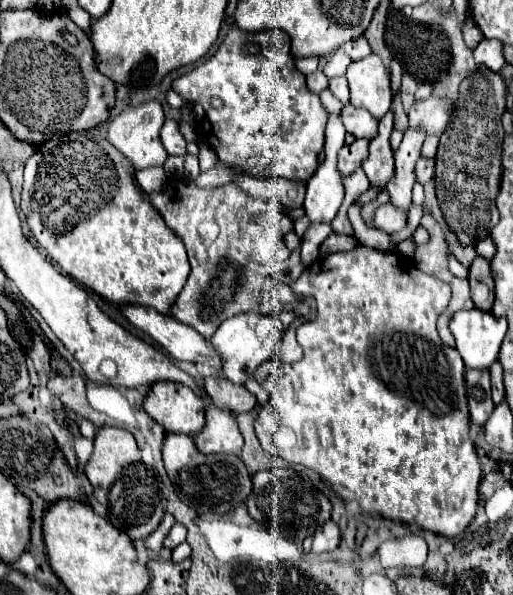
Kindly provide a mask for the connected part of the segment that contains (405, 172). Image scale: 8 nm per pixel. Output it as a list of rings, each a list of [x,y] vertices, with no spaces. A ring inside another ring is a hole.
[[[407,127],[403,131],[403,141],[395,151],[395,175],[389,181],[391,203],[409,211],[411,187],[415,183],[415,163],[421,153],[425,133],[421,127]]]

